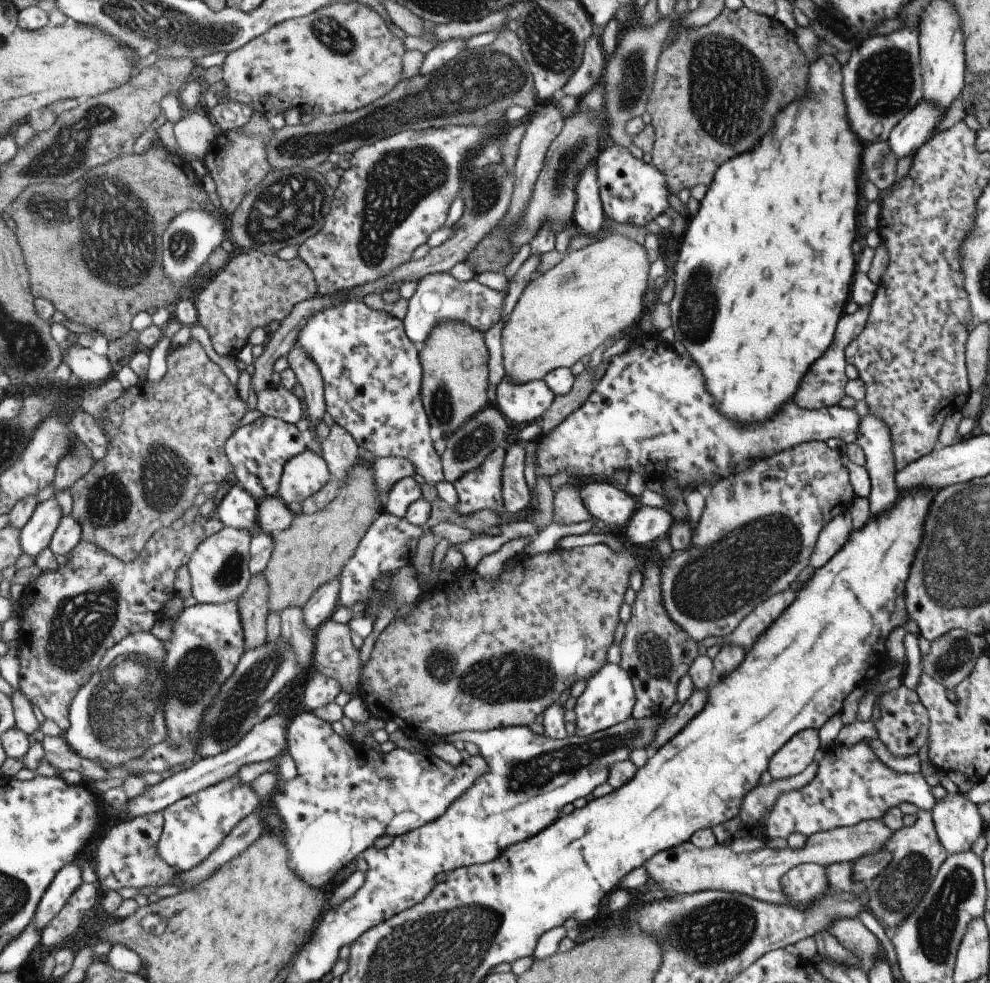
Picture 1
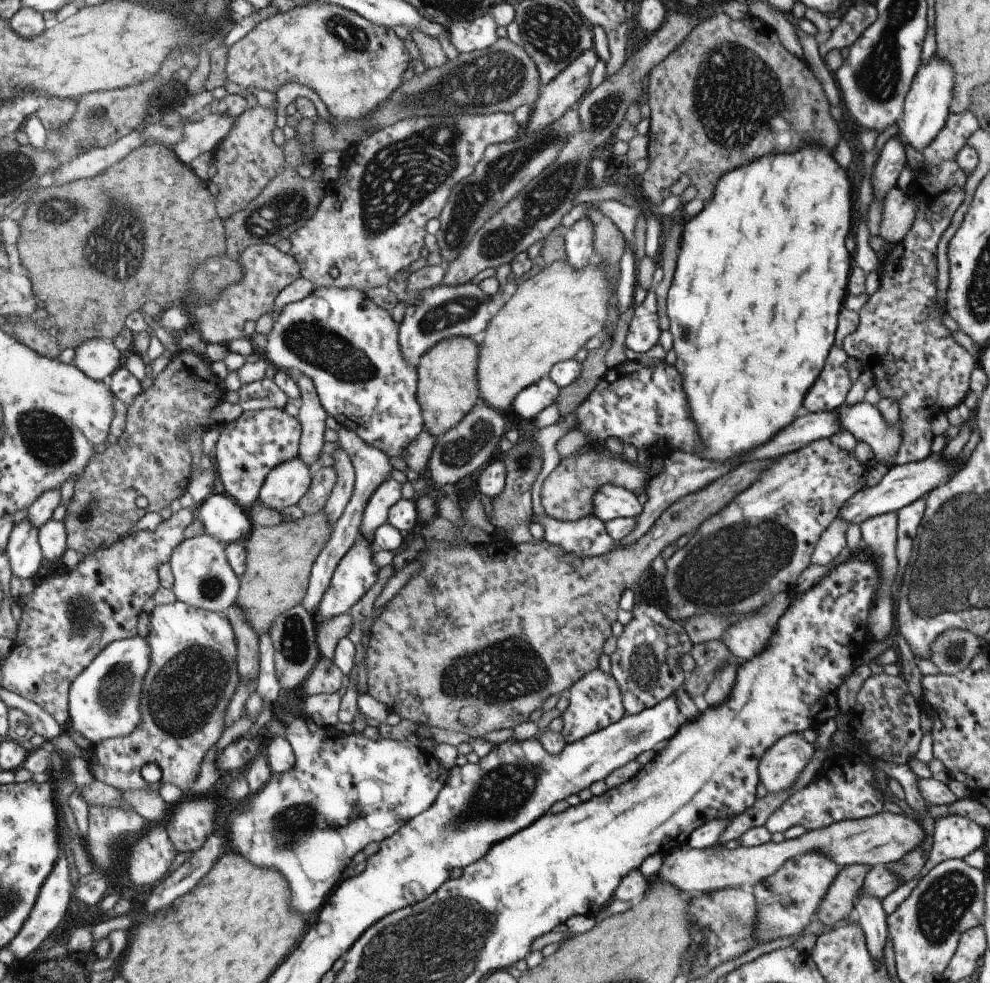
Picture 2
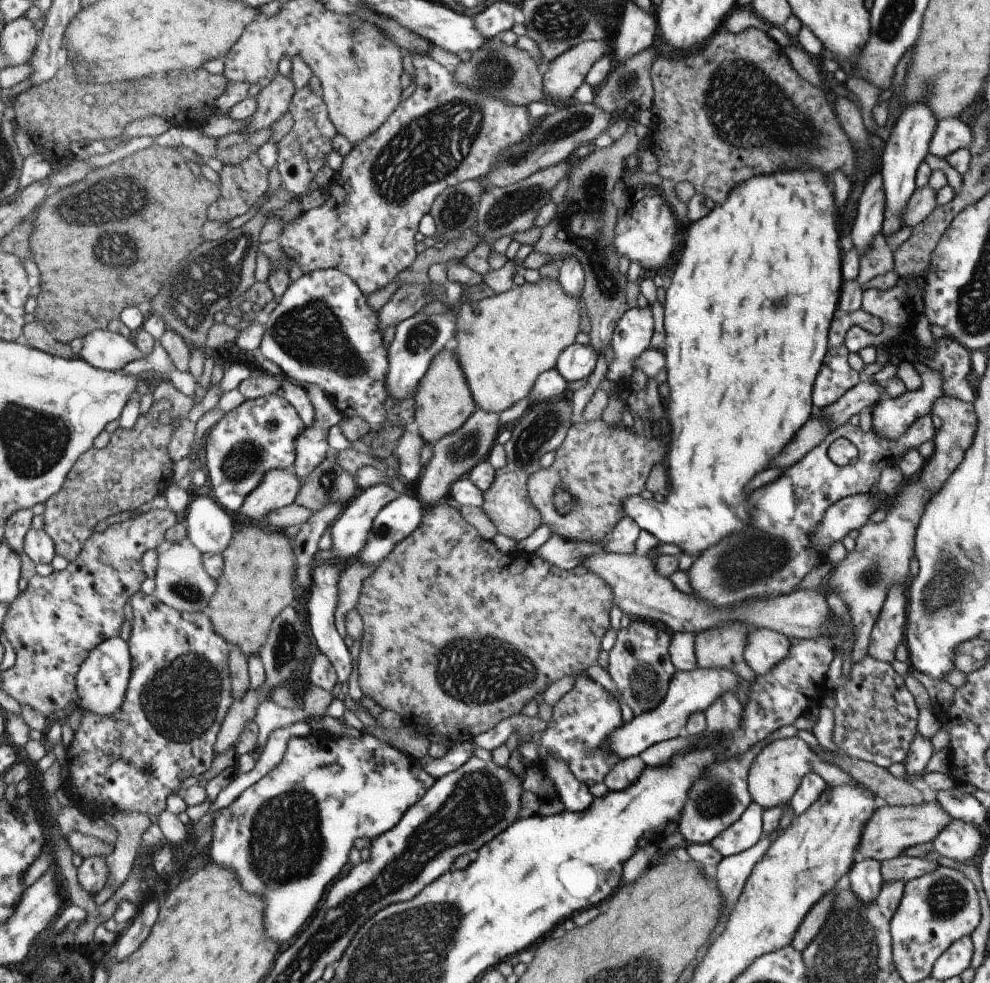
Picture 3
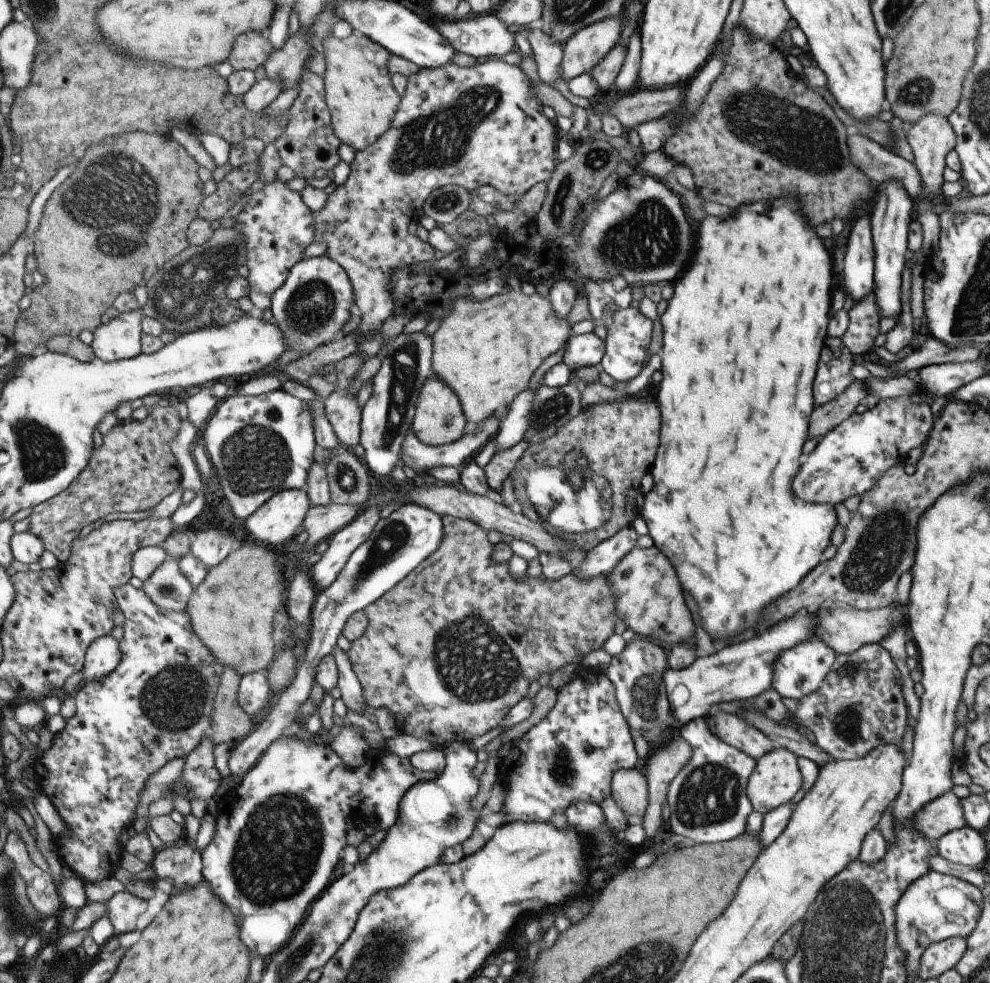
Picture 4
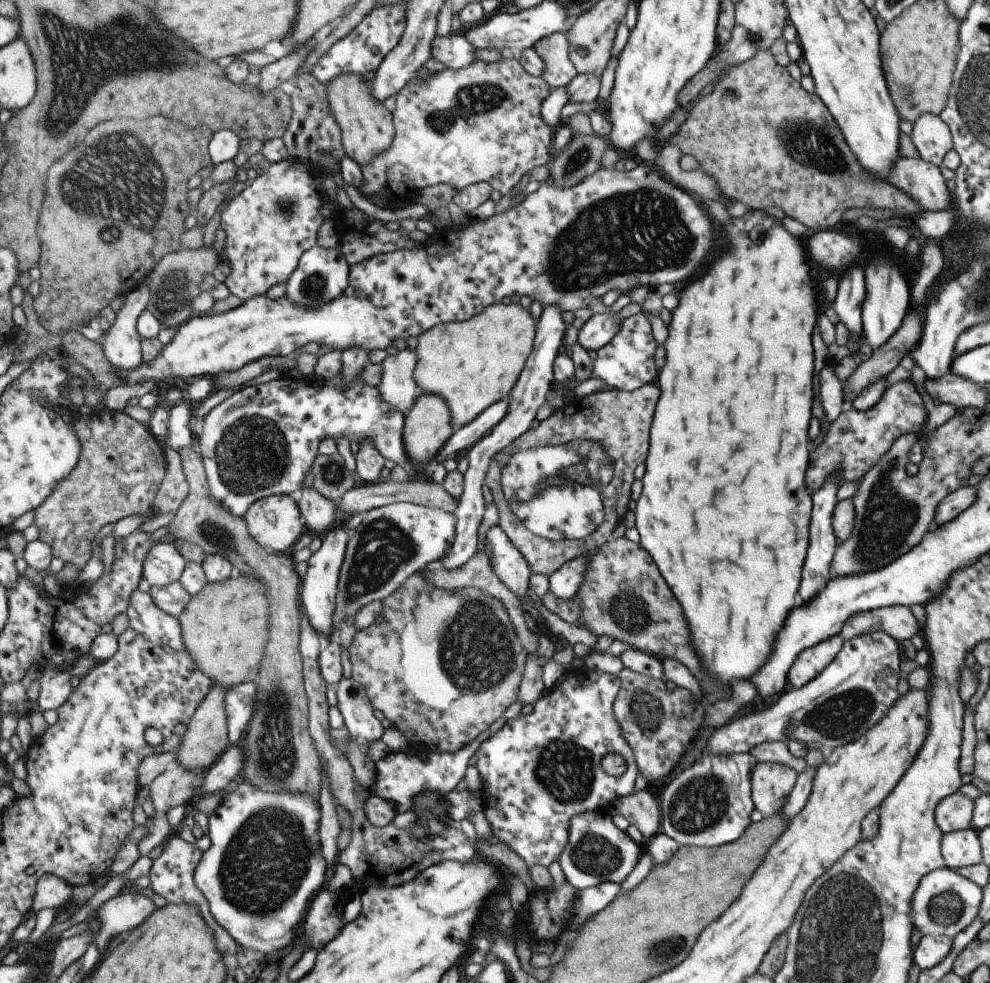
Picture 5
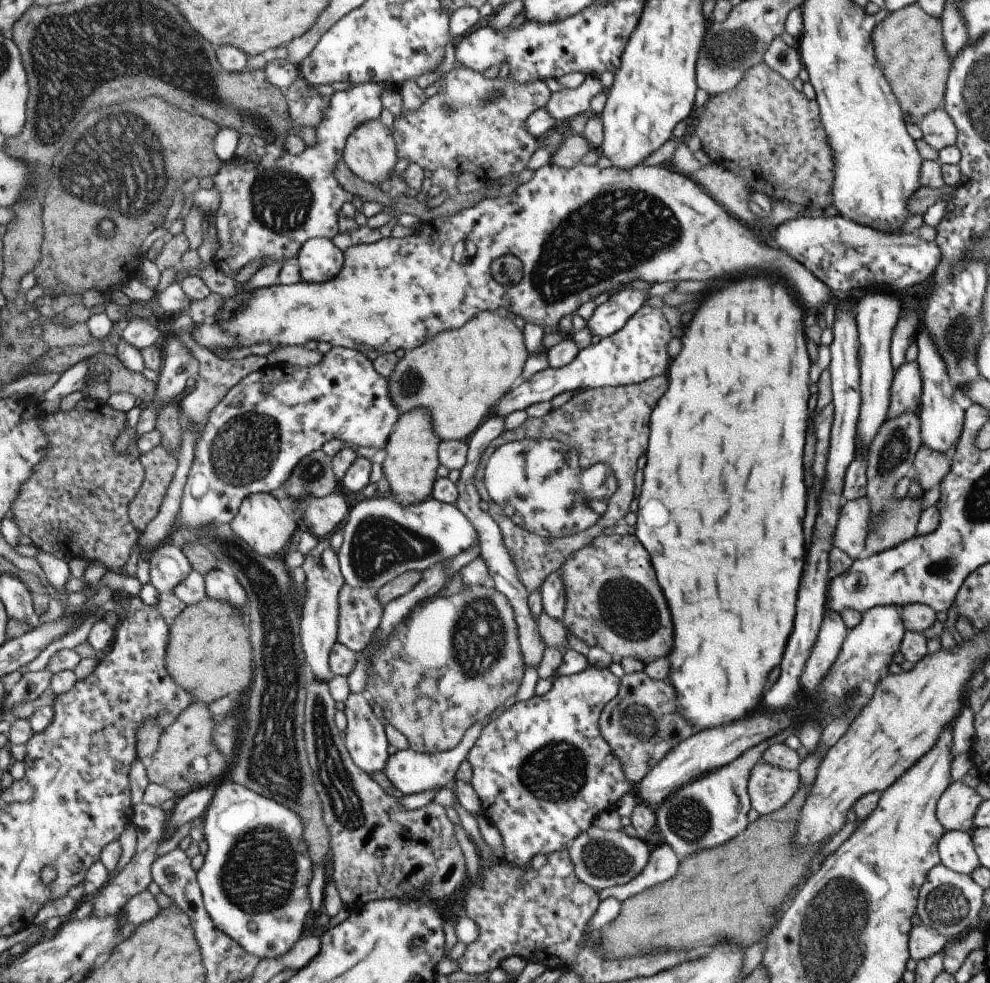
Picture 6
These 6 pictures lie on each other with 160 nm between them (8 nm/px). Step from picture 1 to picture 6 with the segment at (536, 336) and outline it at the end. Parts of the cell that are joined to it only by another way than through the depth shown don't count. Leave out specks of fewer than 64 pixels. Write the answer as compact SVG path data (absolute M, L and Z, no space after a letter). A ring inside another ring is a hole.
M495 310L479 312L463 326L438 332L424 340L423 344L405 352L390 374L391 382L387 377L390 397L399 415L411 409L426 408L430 412L432 429L440 441L465 440L489 416L497 400L519 381L526 355L522 330L515 327L513 321L499 316Z

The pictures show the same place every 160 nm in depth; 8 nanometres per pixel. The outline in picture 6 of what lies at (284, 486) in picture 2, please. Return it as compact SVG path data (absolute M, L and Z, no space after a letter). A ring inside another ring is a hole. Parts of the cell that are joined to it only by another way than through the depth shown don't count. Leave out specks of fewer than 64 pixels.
M255 493L248 496L231 524L237 536L250 544L259 554L268 557L283 555L295 530L301 529L297 517L284 502L277 500L271 493Z

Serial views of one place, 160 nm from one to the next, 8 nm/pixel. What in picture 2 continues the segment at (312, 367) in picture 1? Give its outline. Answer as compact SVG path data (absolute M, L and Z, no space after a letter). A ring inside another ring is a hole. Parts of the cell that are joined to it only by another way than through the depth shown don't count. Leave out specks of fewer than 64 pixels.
M301 374L298 380L300 388L300 404L298 419L302 422L302 439L300 440L300 456L307 464L317 467L320 454L325 444L327 416L324 404L318 395L314 380Z

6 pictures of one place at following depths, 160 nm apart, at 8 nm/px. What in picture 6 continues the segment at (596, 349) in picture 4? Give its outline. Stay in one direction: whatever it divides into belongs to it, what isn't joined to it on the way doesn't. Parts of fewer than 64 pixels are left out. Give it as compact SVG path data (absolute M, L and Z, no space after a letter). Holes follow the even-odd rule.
M625 287L611 294L607 301L594 308L591 316L586 320L589 332L601 339L615 334L649 298L647 291Z

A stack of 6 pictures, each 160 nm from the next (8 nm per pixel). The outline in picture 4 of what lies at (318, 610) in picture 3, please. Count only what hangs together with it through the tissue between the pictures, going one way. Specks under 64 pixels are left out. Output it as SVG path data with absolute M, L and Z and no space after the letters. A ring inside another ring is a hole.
M335 647L332 654L334 654L335 660L338 662L340 699L346 709L348 708L356 713L362 714L365 702L361 694L360 684L351 668L348 656L338 647Z

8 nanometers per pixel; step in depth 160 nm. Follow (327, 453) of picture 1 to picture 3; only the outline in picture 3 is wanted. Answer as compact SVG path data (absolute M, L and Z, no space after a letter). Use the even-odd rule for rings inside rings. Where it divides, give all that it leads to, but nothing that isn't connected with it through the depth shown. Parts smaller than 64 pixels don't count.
M331 501L321 510L315 511L312 517L301 526L301 529L294 541L296 554L296 582L299 586L309 590L313 580L313 572L318 564L317 550L319 540L332 528L339 518L343 504L339 501Z

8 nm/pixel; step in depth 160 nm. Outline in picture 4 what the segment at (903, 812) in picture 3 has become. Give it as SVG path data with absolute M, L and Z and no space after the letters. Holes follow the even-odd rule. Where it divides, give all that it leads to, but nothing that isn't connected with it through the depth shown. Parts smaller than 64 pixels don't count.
M944 792L914 814L912 828L928 841L937 840L946 832L966 825L959 799L951 792Z

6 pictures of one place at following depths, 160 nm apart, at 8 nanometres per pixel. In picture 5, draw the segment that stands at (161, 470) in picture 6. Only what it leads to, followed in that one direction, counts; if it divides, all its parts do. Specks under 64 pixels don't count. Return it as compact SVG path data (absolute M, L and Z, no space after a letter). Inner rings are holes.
M167 448L166 455L168 471L154 504L153 513L155 515L167 514L167 512L177 513L190 495L190 481L186 476L184 462L180 454Z

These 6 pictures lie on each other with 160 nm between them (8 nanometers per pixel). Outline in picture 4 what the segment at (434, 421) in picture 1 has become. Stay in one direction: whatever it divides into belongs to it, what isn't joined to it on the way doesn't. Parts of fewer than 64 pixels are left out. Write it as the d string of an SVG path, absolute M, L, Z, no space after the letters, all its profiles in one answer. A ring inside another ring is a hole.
M433 372L423 381L416 400L415 414L410 426L411 434L420 442L432 447L446 445L460 439L468 424L457 395Z

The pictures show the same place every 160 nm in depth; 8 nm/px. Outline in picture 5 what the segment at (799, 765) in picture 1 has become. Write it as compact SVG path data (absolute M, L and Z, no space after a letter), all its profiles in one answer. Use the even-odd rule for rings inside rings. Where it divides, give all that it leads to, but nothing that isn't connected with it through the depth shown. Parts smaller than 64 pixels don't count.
M756 763L750 774L750 797L754 809L764 817L779 813L797 777L789 765Z

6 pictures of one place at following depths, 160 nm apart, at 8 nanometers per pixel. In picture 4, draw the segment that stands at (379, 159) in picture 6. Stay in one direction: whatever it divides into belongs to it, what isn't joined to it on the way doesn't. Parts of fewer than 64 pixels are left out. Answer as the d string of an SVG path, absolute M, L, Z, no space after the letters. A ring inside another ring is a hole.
M352 31L344 38L327 37L322 42L326 70L326 101L331 111L335 134L343 144L355 151L362 151L373 144L393 124L401 106L403 92L395 88L387 64L391 64L391 52L359 32Z

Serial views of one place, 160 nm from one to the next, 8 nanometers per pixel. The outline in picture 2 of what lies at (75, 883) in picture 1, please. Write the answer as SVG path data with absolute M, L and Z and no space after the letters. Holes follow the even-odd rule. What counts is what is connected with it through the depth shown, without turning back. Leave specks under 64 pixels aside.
M63 853L55 865L54 871L49 875L45 881L40 892L40 897L35 903L34 910L30 914L28 921L22 928L22 931L12 940L9 950L13 952L15 960L27 958L31 952L35 952L37 948L41 947L43 942L60 928L61 921L65 920L69 915L69 908L73 904L73 882L71 882L71 866L67 862L67 856Z

